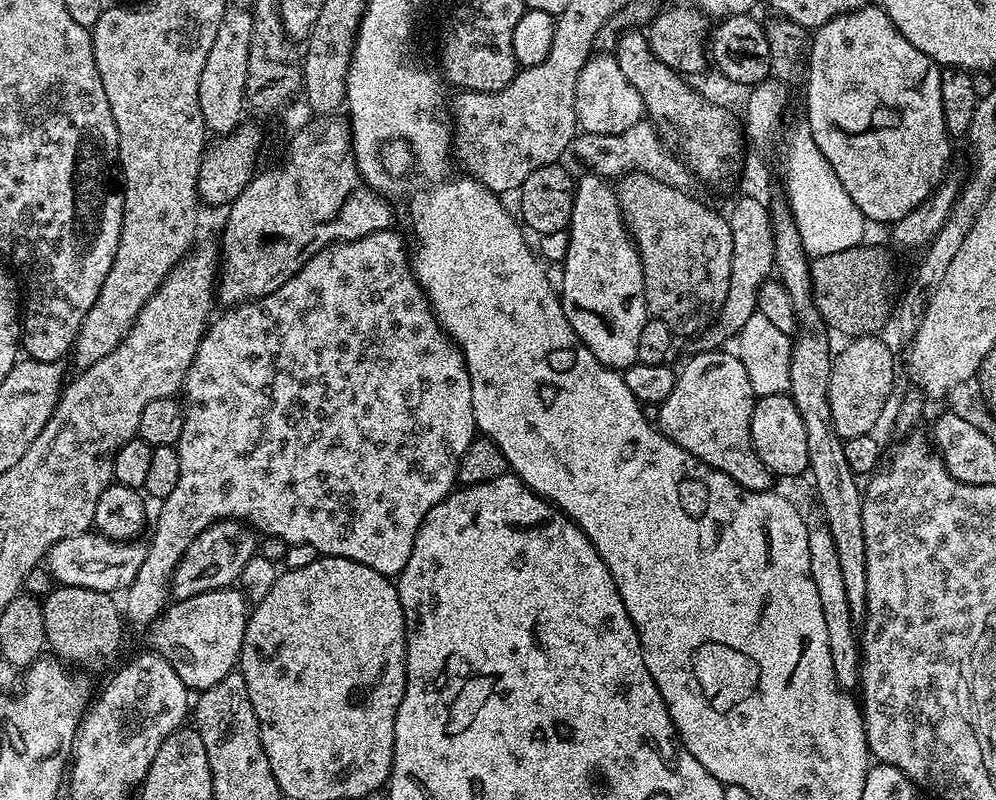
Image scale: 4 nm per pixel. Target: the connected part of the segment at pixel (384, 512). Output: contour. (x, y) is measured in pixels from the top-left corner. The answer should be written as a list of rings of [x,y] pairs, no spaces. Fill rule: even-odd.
[[[396,230],[375,232],[357,240],[346,240],[338,244],[332,244],[329,248],[324,248],[318,254],[314,254],[314,258],[310,258],[310,262],[306,262],[306,266],[302,266],[302,270],[298,274],[294,274],[294,278],[290,278],[290,282],[278,286],[276,292],[272,292],[268,296],[263,296],[261,300],[250,300],[246,304],[229,307],[225,312],[228,312],[225,316],[217,315],[209,323],[208,330],[204,333],[204,337],[200,339],[200,345],[194,354],[194,362],[188,368],[188,373],[184,379],[182,389],[184,425],[182,426],[180,440],[174,446],[178,454],[178,486],[174,486],[174,491],[159,505],[160,517],[156,520],[156,529],[152,532],[152,540],[150,539],[150,543],[148,544],[146,558],[142,558],[140,576],[142,577],[142,584],[144,580],[145,610],[156,612],[155,614],[163,613],[170,600],[172,576],[175,574],[180,561],[182,561],[182,556],[186,553],[186,548],[190,546],[190,542],[193,542],[194,538],[198,537],[198,534],[202,534],[212,524],[216,524],[221,520],[247,522],[257,533],[263,534],[264,536],[282,538],[288,545],[309,544],[316,548],[317,553],[357,560],[374,570],[378,570],[384,576],[389,578],[399,577],[400,572],[410,558],[410,550],[414,550],[414,538],[418,534],[418,530],[422,526],[426,514],[430,514],[430,510],[434,510],[434,506],[438,506],[438,502],[442,502],[448,496],[448,493],[457,487],[459,460],[467,448],[471,446],[472,440],[475,440],[478,436],[476,419],[474,418],[474,406],[472,405],[472,391],[470,390],[470,374],[466,370],[464,356],[460,353],[459,346],[452,341],[452,337],[436,321],[436,315],[432,313],[432,305],[428,302],[428,293],[421,288],[416,280],[414,264],[410,259],[409,245],[408,248],[404,245],[403,238],[396,233]]]

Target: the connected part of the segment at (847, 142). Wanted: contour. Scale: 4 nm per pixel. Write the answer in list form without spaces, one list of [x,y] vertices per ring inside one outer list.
[[[869,6],[859,8],[853,12],[847,12],[836,16],[830,22],[826,22],[821,28],[815,29],[810,40],[810,51],[806,57],[806,81],[808,80],[808,120],[806,126],[812,132],[814,142],[818,142],[818,150],[826,154],[826,162],[834,166],[834,174],[838,174],[838,182],[846,186],[846,194],[854,198],[854,206],[869,221],[877,220],[885,226],[900,220],[910,210],[919,206],[930,193],[942,183],[946,173],[949,171],[948,159],[952,156],[952,144],[946,122],[942,114],[942,86],[940,85],[941,65],[933,62],[929,56],[922,54],[918,46],[914,46],[896,29],[894,22],[886,15],[883,8]]]

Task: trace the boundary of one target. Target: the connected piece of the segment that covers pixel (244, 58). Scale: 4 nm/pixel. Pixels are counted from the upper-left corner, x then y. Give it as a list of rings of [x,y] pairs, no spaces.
[[[229,7],[218,26],[218,35],[214,37],[214,46],[210,46],[210,55],[206,57],[206,66],[202,66],[202,78],[198,78],[198,106],[202,110],[204,127],[209,133],[227,134],[235,132],[242,123],[240,115],[246,108],[248,90],[248,59],[250,58],[250,38],[252,37],[252,13],[247,7]]]

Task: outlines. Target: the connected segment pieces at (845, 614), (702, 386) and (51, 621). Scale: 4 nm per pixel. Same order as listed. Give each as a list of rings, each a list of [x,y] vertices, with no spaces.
[[[823,522],[809,523],[808,541],[810,574],[814,578],[814,587],[818,590],[818,602],[822,602],[822,618],[826,618],[826,638],[830,642],[830,662],[834,662],[834,678],[840,688],[852,690],[860,682],[860,644],[857,625],[850,618],[850,602],[846,602],[838,550],[834,548],[834,538],[830,538],[830,530]]]
[[[721,350],[687,357],[684,369],[679,369],[674,390],[658,406],[658,427],[682,450],[703,464],[726,474],[738,486],[751,492],[767,492],[774,477],[752,449],[750,418],[756,405],[746,366],[735,351]]]
[[[82,586],[53,587],[43,597],[42,617],[45,623],[47,647],[65,665],[82,668],[104,668],[120,652],[120,643],[124,640],[124,620],[120,617],[120,608],[107,592],[86,590]]]

